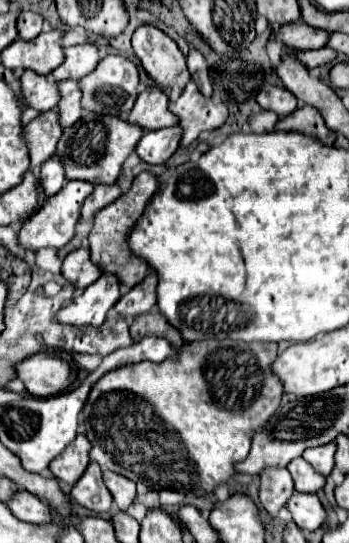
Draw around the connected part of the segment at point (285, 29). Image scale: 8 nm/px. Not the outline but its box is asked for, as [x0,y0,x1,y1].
[279,21,329,51]

